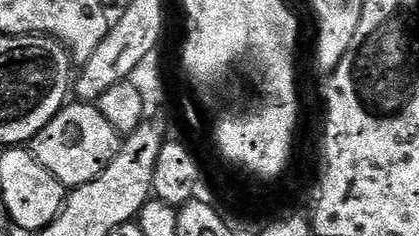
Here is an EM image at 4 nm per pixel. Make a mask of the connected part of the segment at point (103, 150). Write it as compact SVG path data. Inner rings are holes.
M68 102L31 140L30 151L46 170L50 170L50 174L54 174L54 178L58 178L58 182L64 184L65 189L71 190L98 178L98 174L102 174L102 170L106 170L120 153L121 143L120 133L102 118L95 103Z

